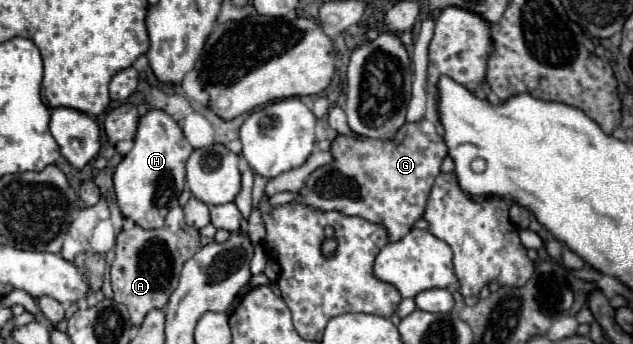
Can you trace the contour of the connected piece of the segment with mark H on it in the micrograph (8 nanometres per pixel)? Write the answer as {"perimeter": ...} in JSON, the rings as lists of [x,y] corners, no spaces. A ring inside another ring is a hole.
{"perimeter":[[[146,110],[138,120],[134,148],[122,158],[114,172],[114,190],[122,214],[142,228],[160,228],[166,212],[178,204],[178,196],[184,190],[184,164],[192,150],[172,116],[164,110]]]}

